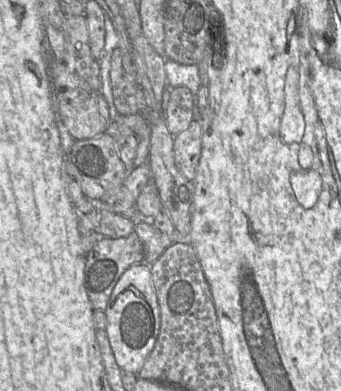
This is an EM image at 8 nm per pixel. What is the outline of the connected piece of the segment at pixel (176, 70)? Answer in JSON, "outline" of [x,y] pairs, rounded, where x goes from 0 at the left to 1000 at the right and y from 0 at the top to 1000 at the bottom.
{"outline":[[[478,146],[490,210],[499,225],[519,220],[548,223],[569,246],[569,304],[592,315],[592,299],[581,284],[578,238],[589,223],[581,166],[537,166]]]}

